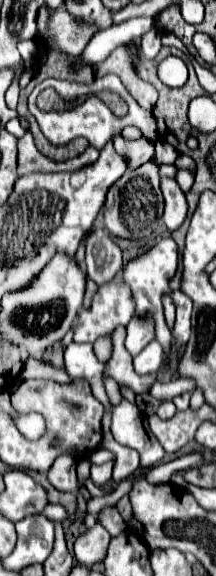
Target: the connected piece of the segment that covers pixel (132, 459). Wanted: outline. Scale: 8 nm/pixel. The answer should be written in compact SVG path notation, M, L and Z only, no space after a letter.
M104 434L104 446L116 454L116 466L114 466L114 474L112 474L112 480L114 482L122 482L126 478L132 478L134 472L138 470L138 452L136 450L128 450L126 446L118 444L112 434Z

